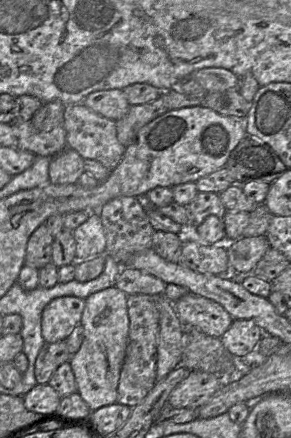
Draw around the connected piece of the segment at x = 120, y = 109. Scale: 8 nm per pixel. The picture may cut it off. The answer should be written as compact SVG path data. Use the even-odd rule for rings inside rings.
M122 89L92 92L82 103L93 112L114 121L123 118L130 108Z

